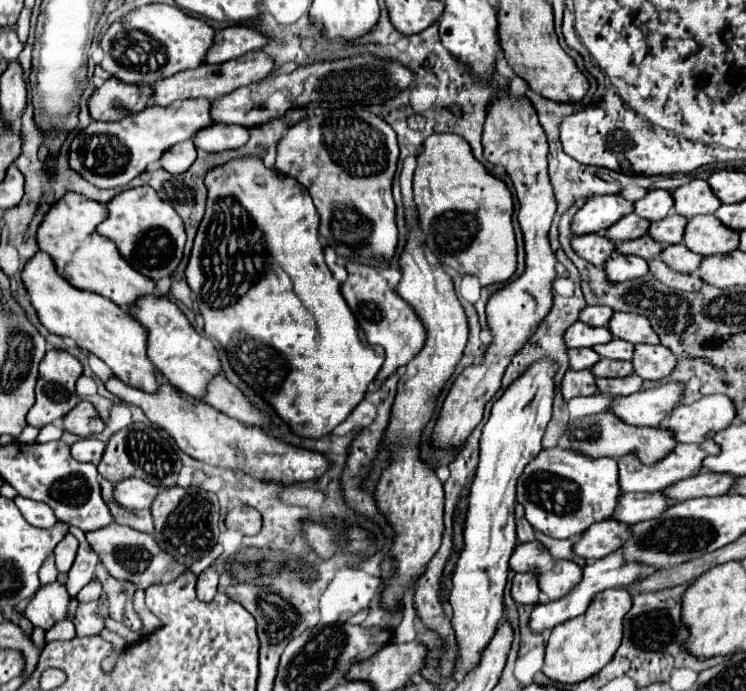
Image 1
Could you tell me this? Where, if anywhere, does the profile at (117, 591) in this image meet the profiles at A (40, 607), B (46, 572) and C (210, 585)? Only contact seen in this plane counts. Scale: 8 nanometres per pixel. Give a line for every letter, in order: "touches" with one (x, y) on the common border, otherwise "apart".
A: apart
B: apart
C: apart

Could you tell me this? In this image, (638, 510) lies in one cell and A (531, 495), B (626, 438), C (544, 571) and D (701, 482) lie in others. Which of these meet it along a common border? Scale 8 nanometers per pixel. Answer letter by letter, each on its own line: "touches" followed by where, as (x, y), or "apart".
A: touches (616, 505)
B: apart
C: apart
D: touches (665, 497)

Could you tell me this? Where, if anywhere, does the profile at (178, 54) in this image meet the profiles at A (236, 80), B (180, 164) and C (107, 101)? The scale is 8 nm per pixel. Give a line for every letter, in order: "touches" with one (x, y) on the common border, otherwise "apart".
A: touches (176, 73)
B: apart
C: touches (124, 81)

